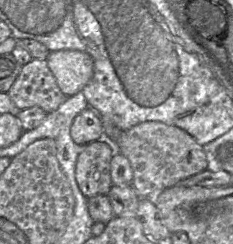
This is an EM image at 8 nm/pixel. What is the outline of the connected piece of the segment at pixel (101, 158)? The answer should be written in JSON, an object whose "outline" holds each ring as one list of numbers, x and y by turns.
{"outline":[[105,138,84,146,78,155,75,177,81,192,87,197,107,195,112,184,111,159,115,147]]}

